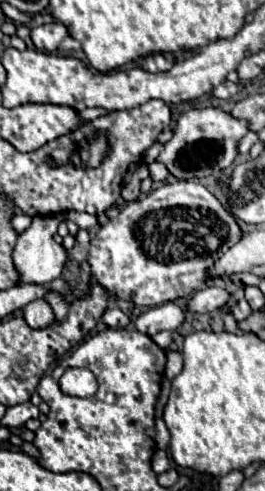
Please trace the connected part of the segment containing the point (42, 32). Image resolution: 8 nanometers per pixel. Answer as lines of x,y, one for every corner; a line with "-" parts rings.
42,24
42,26
32,28
30,38
38,50
54,52
66,34
68,30
62,24

